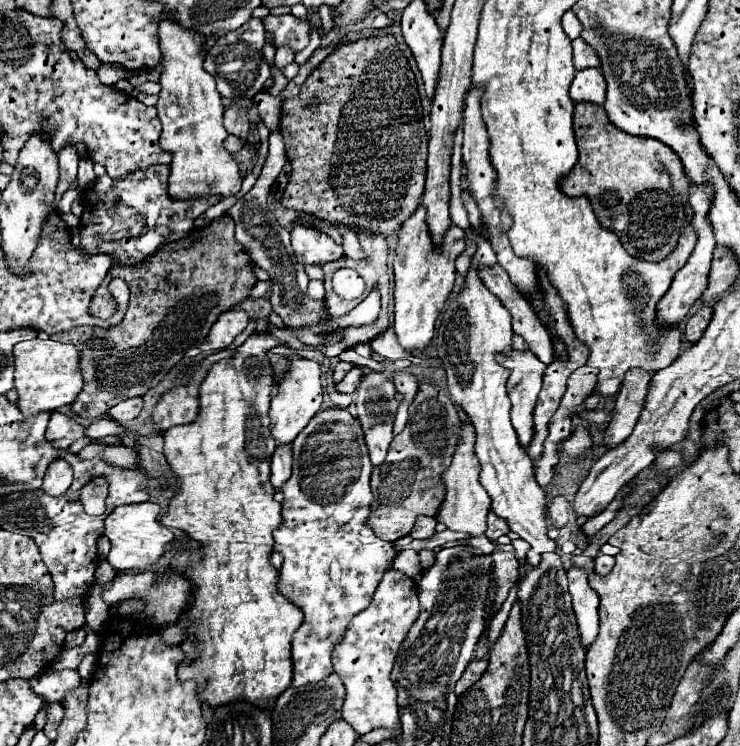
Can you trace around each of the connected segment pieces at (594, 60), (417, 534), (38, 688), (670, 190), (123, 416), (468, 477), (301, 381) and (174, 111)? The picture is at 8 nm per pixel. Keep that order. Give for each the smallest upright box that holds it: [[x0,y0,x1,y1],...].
[[573,38,599,70],[411,516,437,538],[29,670,81,702],[559,102,693,262],[107,398,143,424],[437,424,495,554],[271,342,323,444],[155,20,241,200]]

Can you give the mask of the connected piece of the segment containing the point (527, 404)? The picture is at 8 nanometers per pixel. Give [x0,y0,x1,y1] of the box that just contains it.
[503,350,545,448]

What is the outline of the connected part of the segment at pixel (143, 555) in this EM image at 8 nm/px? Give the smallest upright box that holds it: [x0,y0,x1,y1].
[105,502,175,572]

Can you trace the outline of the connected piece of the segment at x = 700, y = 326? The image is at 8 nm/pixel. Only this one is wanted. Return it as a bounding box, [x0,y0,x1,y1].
[685,306,711,344]

